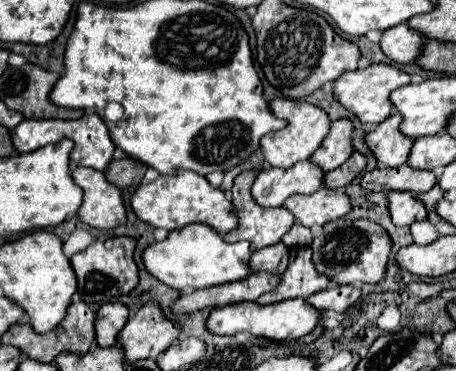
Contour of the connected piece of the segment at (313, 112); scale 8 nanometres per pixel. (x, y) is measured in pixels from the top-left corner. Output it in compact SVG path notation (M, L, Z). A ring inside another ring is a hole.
M275 98L271 102L271 110L273 110L273 114L277 114L277 118L285 118L287 126L279 132L273 132L273 134L261 138L261 148L265 150L265 160L271 166L279 166L279 168L291 168L299 160L309 160L313 150L317 150L317 146L321 146L321 142L329 134L329 126L331 126L329 114L305 100L291 100L291 98Z

